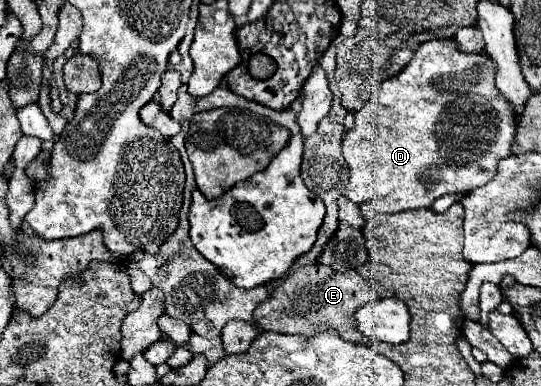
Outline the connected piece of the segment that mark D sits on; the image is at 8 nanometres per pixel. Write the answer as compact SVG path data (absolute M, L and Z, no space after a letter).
M431 39L423 45L419 45L419 49L415 51L415 57L411 59L411 63L399 75L383 81L381 93L377 93L367 103L363 103L363 109L359 109L359 111L349 111L347 109L348 113L343 122L346 131L342 137L341 151L343 158L347 161L351 177L349 177L349 183L347 183L345 197L349 201L357 203L357 205L361 205L365 201L371 201L371 203L375 203L375 209L379 213L399 213L399 211L407 211L407 209L431 207L437 197L451 195L451 193L467 197L475 187L485 185L487 181L491 181L495 171L497 171L497 163L511 155L511 143L513 143L513 137L517 133L517 121L515 121L515 115L513 115L515 113L513 105L507 99L503 99L501 91L495 87L495 73L497 73L497 67L493 65L493 59L489 57L487 51L465 53L457 47L455 39Z

